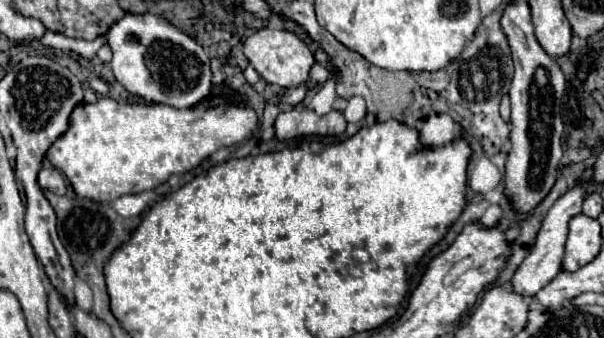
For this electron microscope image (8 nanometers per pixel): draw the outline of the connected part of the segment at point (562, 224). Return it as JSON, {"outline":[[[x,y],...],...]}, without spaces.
{"outline":[[[576,185],[568,189],[568,193],[560,197],[554,203],[554,207],[546,213],[532,253],[522,261],[522,265],[516,269],[512,277],[512,291],[524,297],[534,297],[544,285],[548,285],[562,271],[562,255],[564,255],[564,243],[566,243],[566,233],[568,233],[568,221],[574,215],[582,213],[582,197],[584,197],[584,185]]]}

